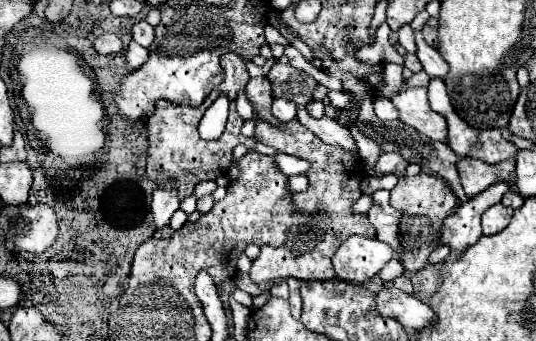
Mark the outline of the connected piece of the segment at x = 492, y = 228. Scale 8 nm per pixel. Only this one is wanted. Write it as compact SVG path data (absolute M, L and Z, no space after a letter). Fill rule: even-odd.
M503 204L491 206L489 210L483 212L483 234L485 234L485 236L487 236L487 234L491 236L491 234L501 232L501 230L509 224L511 216L513 216L513 210L511 210L511 208L507 208L507 206L503 206Z

